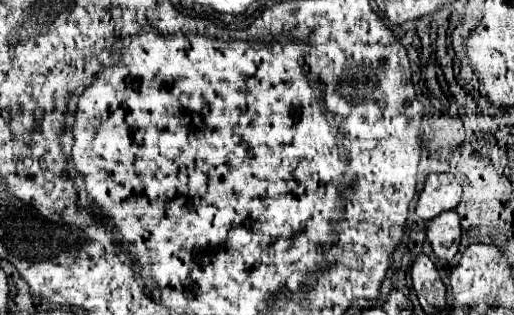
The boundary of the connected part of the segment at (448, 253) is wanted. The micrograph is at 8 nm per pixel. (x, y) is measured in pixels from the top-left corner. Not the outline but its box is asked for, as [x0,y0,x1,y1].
[427,210,461,262]

